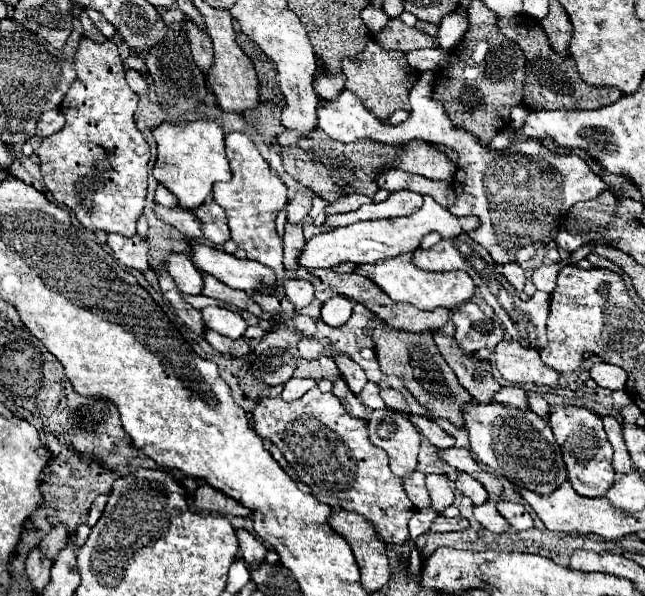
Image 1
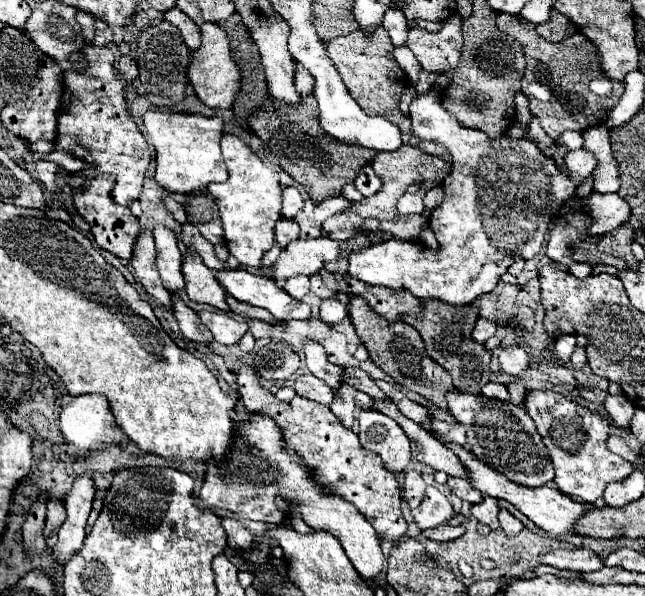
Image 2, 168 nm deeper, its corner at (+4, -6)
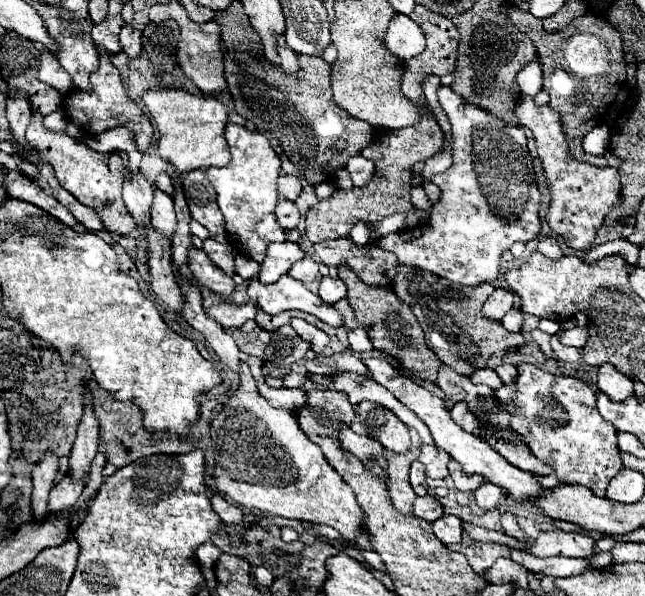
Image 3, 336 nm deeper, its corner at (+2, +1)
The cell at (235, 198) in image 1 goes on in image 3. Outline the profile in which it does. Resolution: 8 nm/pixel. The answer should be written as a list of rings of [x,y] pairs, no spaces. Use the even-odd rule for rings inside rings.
[[[226,125],[226,141],[232,153],[232,161],[222,169],[208,169],[206,177],[216,191],[216,203],[226,219],[230,245],[238,253],[244,253],[246,257],[262,263],[268,243],[286,239],[284,229],[276,223],[274,217],[274,207],[278,201],[276,181],[280,175],[280,159],[262,133],[248,131],[242,125]]]

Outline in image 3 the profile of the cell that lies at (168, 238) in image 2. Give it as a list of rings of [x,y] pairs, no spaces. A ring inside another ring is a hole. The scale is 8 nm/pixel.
[[[160,189],[154,191],[154,205],[152,205],[152,225],[154,229],[164,235],[166,239],[172,239],[176,231],[176,215],[174,215],[174,203],[172,197]]]

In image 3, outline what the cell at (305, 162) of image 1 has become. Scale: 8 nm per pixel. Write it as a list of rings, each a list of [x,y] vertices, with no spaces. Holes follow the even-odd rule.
[[[224,51],[224,71],[236,111],[256,127],[276,137],[284,155],[296,165],[304,179],[316,187],[320,183],[332,183],[336,171],[346,167],[350,157],[360,155],[362,149],[372,143],[374,127],[350,117],[344,109],[334,105],[330,63],[322,57],[298,57],[302,67],[298,77],[290,77],[266,59],[254,59],[238,51]]]

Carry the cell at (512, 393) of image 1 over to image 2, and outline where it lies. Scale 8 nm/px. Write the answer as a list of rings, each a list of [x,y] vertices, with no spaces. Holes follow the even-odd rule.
[[[488,382],[484,388],[482,388],[482,394],[488,396],[488,398],[496,398],[496,400],[508,400],[508,390],[504,384],[498,384],[498,382]]]

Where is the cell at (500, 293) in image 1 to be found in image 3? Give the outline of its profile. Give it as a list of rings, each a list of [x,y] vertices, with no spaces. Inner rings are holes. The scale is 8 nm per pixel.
[[[418,185],[418,187],[414,187],[414,189],[412,189],[412,203],[414,203],[414,207],[416,207],[416,209],[424,211],[426,215],[428,215],[428,211],[430,211],[433,206],[432,203],[430,203],[430,199],[426,197],[426,193],[424,193],[422,185]]]

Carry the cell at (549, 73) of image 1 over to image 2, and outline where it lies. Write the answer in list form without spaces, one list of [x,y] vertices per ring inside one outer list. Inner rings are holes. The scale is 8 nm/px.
[[[498,14],[496,24],[502,32],[516,38],[520,42],[520,46],[524,48],[524,52],[526,52],[528,66],[526,66],[524,78],[522,78],[522,92],[530,100],[532,114],[540,118],[540,124],[542,124],[544,132],[554,140],[556,148],[552,150],[552,158],[556,162],[564,164],[564,156],[566,156],[568,148],[560,140],[562,132],[564,130],[582,132],[590,126],[604,124],[604,120],[608,118],[608,112],[616,106],[618,98],[624,92],[624,82],[614,82],[614,88],[612,88],[610,96],[598,96],[588,88],[588,84],[594,78],[604,78],[606,74],[600,66],[598,48],[592,42],[588,42],[588,38],[580,32],[576,32],[568,40],[552,44],[552,42],[540,38],[538,32],[536,32],[536,26],[528,20],[524,20],[522,16]]]

